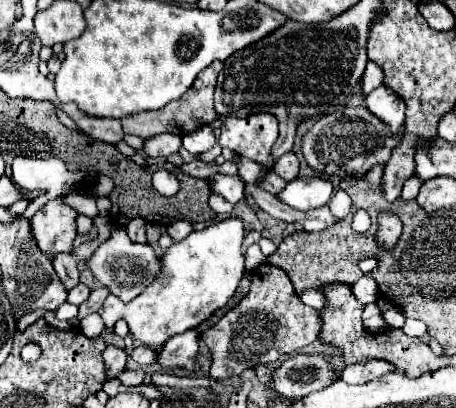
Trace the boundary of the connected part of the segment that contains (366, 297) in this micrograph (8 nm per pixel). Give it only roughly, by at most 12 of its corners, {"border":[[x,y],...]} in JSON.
{"border":[[371,277],[355,283],[353,295],[363,305],[379,299],[377,285]]}

